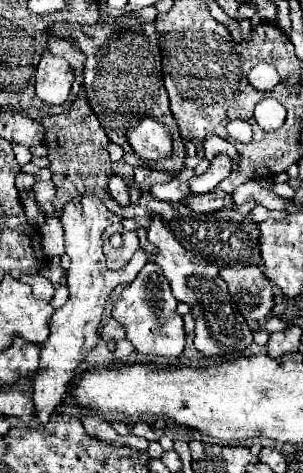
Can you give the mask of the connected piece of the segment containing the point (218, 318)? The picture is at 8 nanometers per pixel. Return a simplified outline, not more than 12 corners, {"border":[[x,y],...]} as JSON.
{"border":[[160,216],[148,242],[204,356],[252,344],[218,266],[186,250]]}

